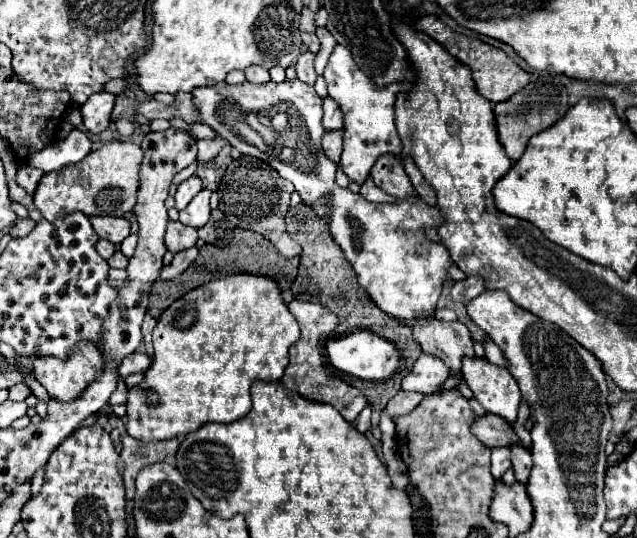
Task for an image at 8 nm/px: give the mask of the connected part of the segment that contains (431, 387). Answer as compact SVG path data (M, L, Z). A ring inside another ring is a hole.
M423 353L413 369L403 375L401 387L405 391L417 391L421 395L437 395L443 389L445 379L449 377L449 371L441 359Z

